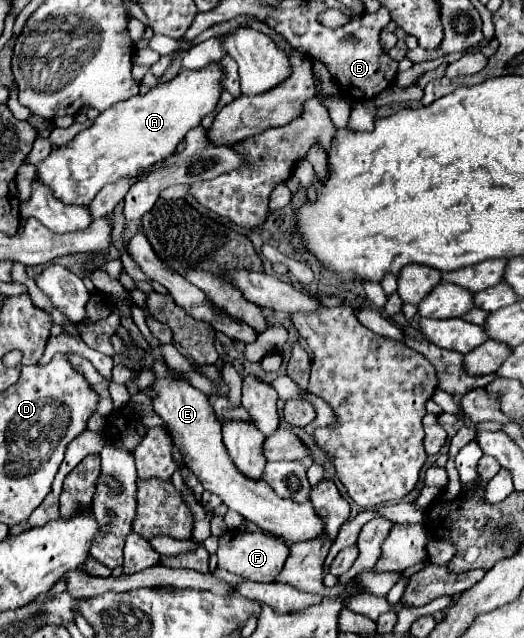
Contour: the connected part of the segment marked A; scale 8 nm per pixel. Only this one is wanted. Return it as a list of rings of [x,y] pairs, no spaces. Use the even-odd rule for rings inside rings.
[[[212,61],[198,71],[182,69],[172,81],[152,87],[148,93],[134,95],[100,113],[94,123],[80,131],[70,143],[54,149],[40,165],[38,177],[64,203],[90,205],[94,195],[108,183],[122,177],[136,179],[146,169],[162,163],[182,143],[188,129],[212,113],[224,89],[220,89],[220,63]]]

